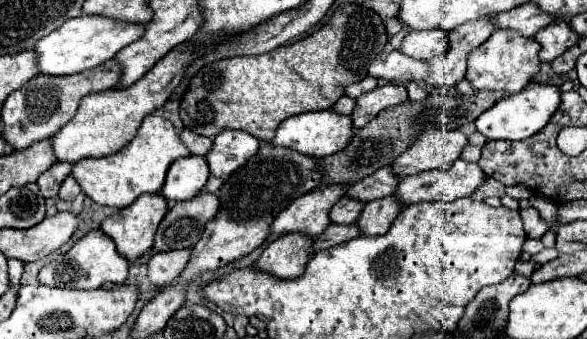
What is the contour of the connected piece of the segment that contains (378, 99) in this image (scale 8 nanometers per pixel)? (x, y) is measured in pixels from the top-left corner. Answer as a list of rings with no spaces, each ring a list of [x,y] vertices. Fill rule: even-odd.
[[[396,84],[378,86],[376,90],[372,90],[368,94],[362,94],[356,100],[356,106],[354,106],[354,112],[352,112],[352,124],[354,124],[354,128],[366,126],[382,110],[398,106],[404,100],[408,100],[408,92],[406,92],[404,86],[396,86]]]

